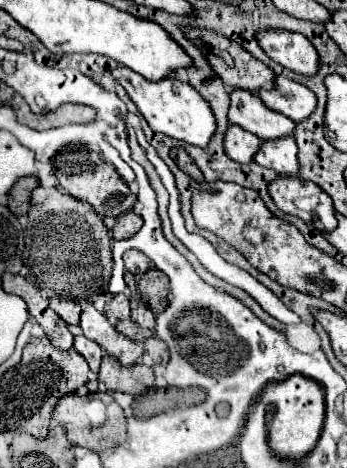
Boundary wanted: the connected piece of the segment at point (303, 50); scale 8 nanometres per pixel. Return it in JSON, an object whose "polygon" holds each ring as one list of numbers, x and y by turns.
{"polygon":[[256,31,256,41,260,43,262,51,280,63,282,67,302,73,314,75,318,71,318,53,312,43,294,31]]}

